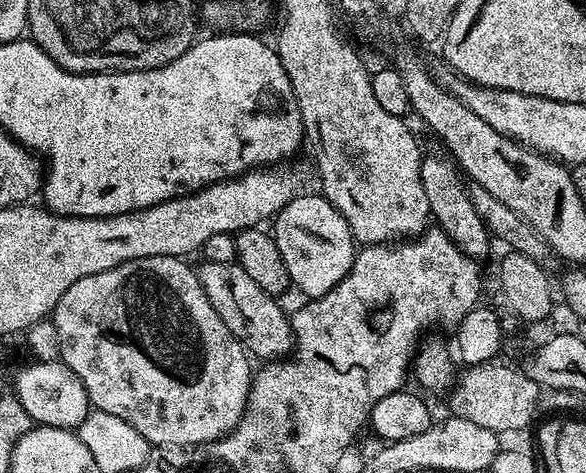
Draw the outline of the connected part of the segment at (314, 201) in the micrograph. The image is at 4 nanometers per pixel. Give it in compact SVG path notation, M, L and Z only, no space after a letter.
M323 195L294 198L289 205L274 218L274 238L282 260L289 272L293 286L301 289L305 298L326 295L350 271L352 261L358 252L346 219L327 201Z

